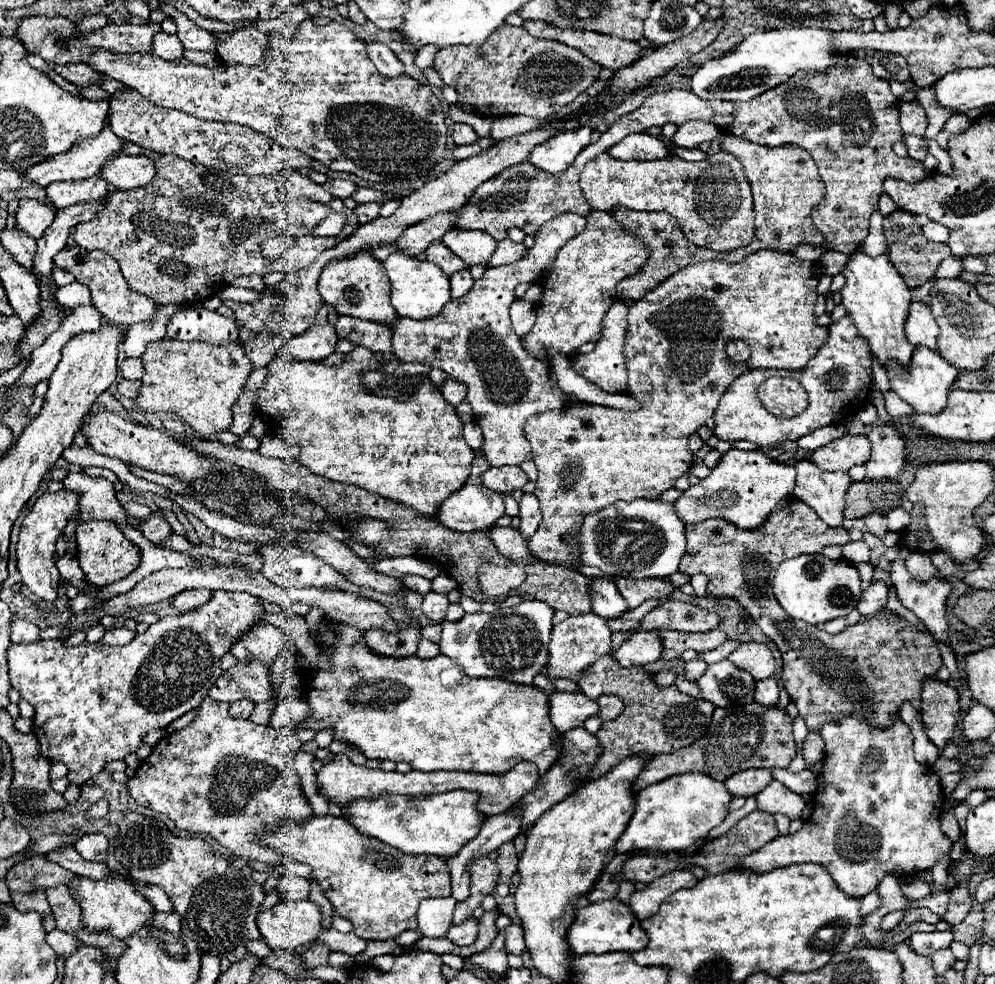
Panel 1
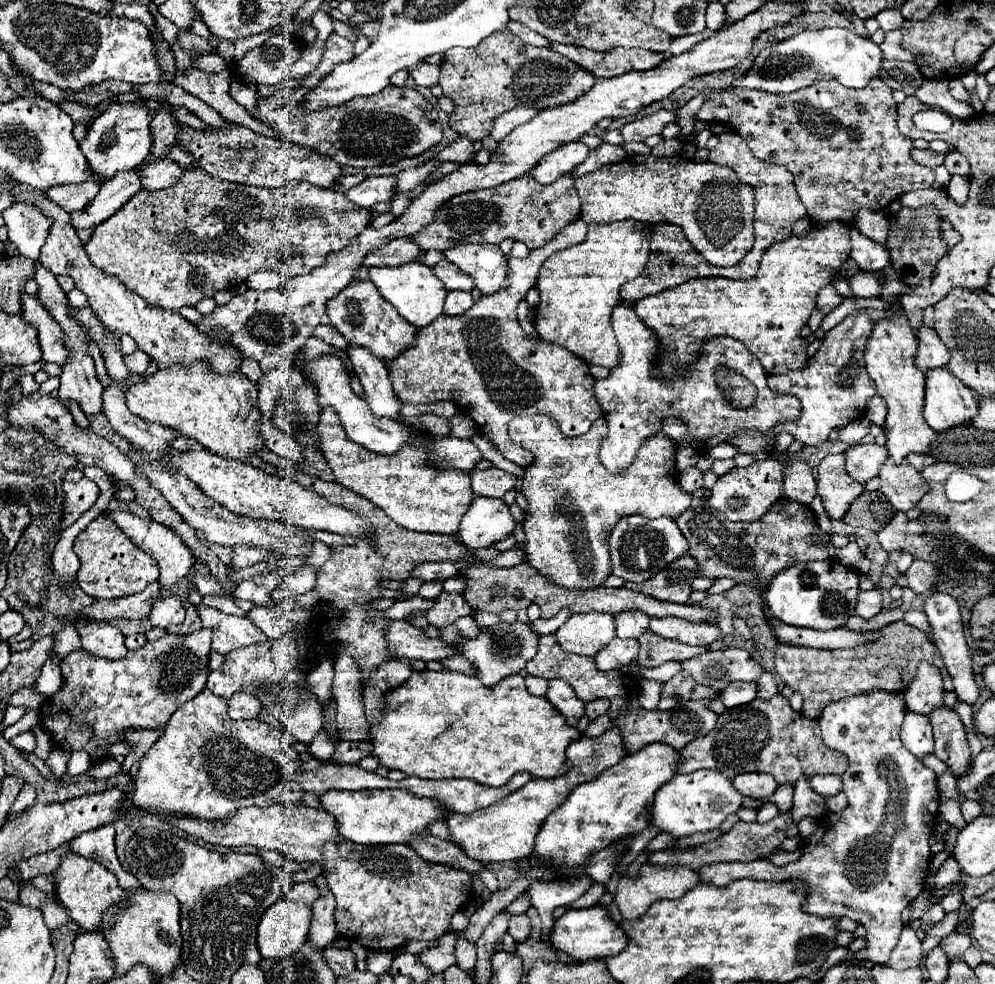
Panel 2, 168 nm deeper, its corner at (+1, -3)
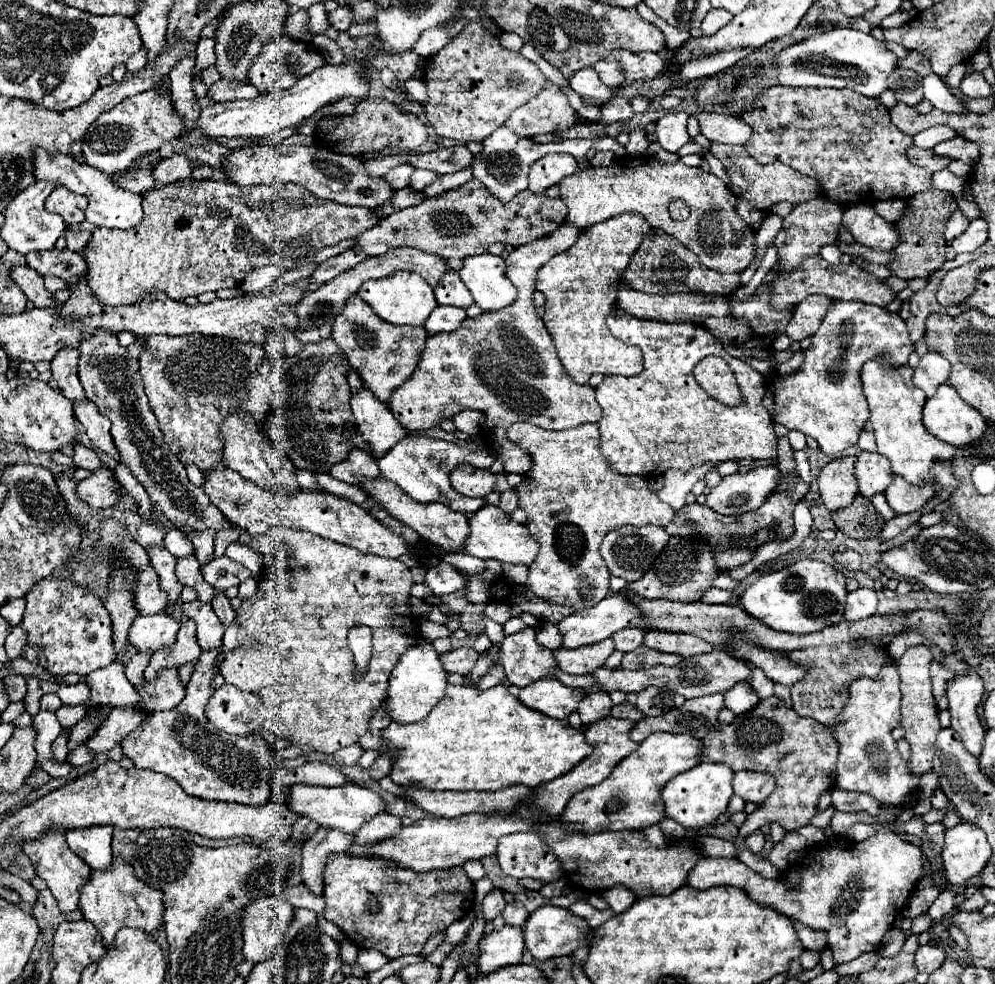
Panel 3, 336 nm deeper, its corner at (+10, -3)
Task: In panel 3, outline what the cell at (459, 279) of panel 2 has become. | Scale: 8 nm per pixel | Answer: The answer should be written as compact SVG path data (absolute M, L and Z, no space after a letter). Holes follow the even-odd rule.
M446 271L446 275L442 275L438 285L434 287L434 295L440 305L458 305L464 309L470 307L474 301L470 291L466 291L462 279L458 279L456 271Z

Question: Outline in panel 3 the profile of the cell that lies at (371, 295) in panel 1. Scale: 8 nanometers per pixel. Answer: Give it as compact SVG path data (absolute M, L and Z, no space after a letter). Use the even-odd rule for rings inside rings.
M352 295L332 323L332 339L344 351L350 365L360 373L364 385L370 387L384 403L388 403L390 393L412 375L426 337L428 333L424 327L398 327L382 323L382 319L374 315L370 305L366 305L360 295Z

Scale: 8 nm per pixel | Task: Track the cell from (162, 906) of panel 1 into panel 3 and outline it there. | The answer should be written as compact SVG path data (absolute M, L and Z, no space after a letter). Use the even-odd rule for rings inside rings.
M96 825L84 829L70 829L66 831L68 847L84 859L96 871L110 871L112 869L112 827L110 825Z

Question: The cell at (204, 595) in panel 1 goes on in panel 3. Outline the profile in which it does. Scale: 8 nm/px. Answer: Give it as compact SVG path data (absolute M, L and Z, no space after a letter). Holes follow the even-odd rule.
M158 613L150 617L138 615L130 625L128 639L138 651L158 651L162 645L170 645L176 639L180 623L168 613Z

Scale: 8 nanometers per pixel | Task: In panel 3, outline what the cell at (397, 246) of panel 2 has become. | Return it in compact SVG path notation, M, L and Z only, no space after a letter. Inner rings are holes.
M348 249L348 251L344 251L342 255L330 257L328 261L320 263L318 269L312 273L312 277L314 277L316 283L326 283L326 281L334 279L336 275L340 275L340 273L352 269L354 265L358 265L358 263L362 263L362 261L366 261L366 259L370 259L370 255L366 255L364 251Z

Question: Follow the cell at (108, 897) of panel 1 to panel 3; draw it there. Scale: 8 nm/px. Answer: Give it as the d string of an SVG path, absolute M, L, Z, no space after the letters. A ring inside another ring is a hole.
M48 831L42 839L34 841L34 843L26 843L22 845L24 853L30 857L38 877L42 877L48 885L48 889L52 891L52 895L56 897L58 901L58 907L60 911L64 913L70 913L70 911L76 911L78 909L78 897L80 897L80 887L84 887L88 881L90 881L90 865L84 863L78 855L74 855L64 839L64 831Z

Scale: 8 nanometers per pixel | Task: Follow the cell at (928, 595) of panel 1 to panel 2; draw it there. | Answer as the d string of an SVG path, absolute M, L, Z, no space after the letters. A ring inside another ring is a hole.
M935 591L927 601L925 601L925 615L931 623L933 629L933 639L935 639L935 647L941 651L943 655L943 663L953 679L953 687L955 687L955 695L959 701L975 705L979 699L979 685L975 683L975 673L973 673L973 661L971 661L971 653L965 641L965 633L963 633L963 621L959 615L959 603L947 595L947 593L939 593Z

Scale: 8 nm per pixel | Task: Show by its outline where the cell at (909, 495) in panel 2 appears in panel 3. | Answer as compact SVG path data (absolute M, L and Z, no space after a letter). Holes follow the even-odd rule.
M892 475L892 483L888 485L884 495L894 513L910 513L920 509L926 501L934 497L934 487L932 483L910 485L900 475Z

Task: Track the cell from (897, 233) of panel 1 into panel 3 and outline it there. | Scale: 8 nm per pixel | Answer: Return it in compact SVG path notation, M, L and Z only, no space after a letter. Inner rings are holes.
M930 187L928 191L916 193L914 197L908 199L902 219L898 219L894 223L894 229L900 235L900 243L894 247L894 259L886 265L892 275L902 277L902 279L916 279L916 277L928 277L938 267L942 267L942 263L946 261L944 225L956 207L958 205L956 205L956 199L952 193L940 191L934 187Z

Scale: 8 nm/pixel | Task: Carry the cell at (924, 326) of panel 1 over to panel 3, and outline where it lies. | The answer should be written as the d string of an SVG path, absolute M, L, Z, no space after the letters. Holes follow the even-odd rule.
M926 351L920 357L918 367L914 369L912 383L930 397L930 395L934 395L938 385L948 381L948 375L950 375L950 363L940 353Z

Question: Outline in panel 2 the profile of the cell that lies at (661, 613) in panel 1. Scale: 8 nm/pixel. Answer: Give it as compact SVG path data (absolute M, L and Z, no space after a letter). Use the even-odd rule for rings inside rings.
M677 617L651 619L651 631L663 639L673 639L685 645L711 645L721 639L721 631L713 623L689 623Z

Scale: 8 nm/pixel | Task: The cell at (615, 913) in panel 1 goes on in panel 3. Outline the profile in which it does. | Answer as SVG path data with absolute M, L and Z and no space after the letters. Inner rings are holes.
M546 905L546 907L536 909L524 925L526 949L540 961L550 959L550 957L572 955L576 949L588 947L590 937L594 937L594 929L588 925L586 919L574 915L570 909L562 909L562 907L554 907L554 905Z

